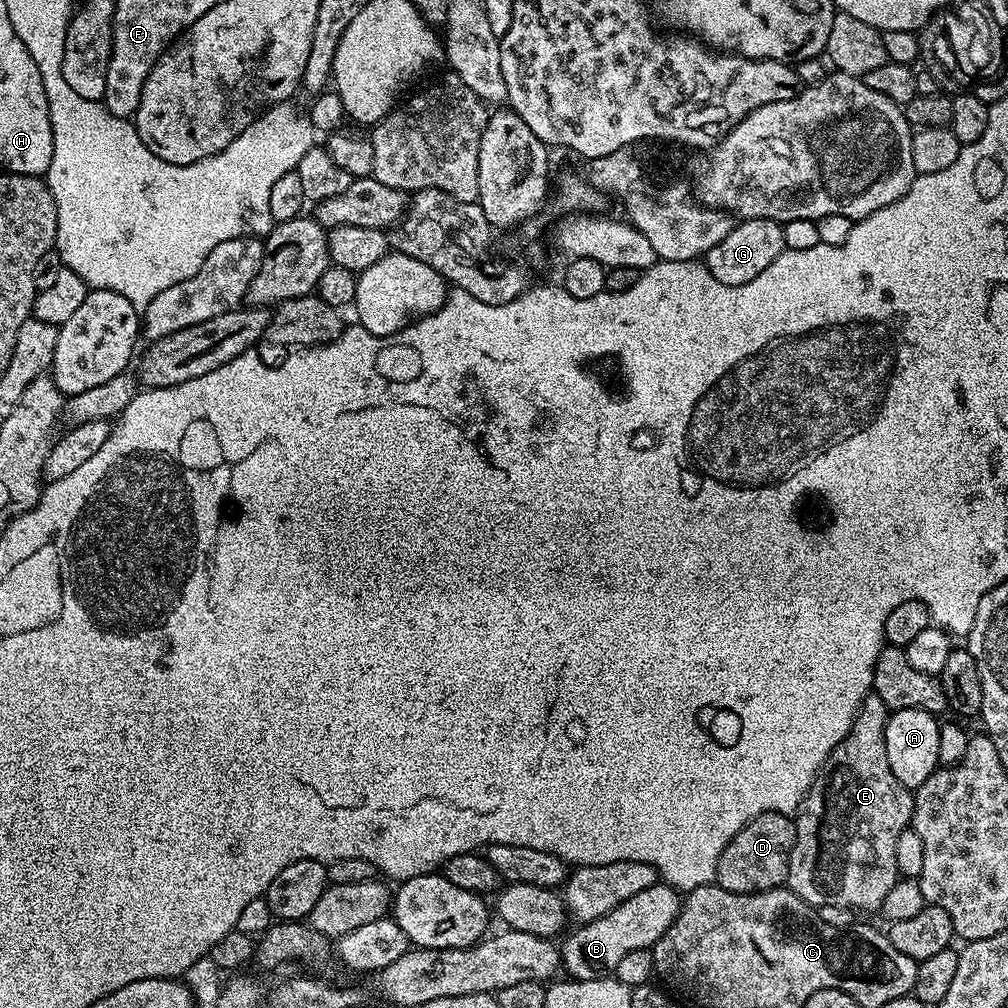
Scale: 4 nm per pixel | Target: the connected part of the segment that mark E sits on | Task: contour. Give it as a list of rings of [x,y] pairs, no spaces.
[[[870,694],[864,699],[854,718],[851,730],[848,731],[842,742],[838,742],[836,749],[828,755],[826,762],[818,770],[810,790],[805,794],[799,812],[795,813],[796,841],[794,842],[794,850],[790,854],[787,887],[791,888],[794,894],[798,894],[798,898],[802,898],[817,910],[829,904],[845,910],[855,910],[857,913],[859,913],[858,911],[875,913],[882,906],[886,894],[890,894],[890,886],[894,886],[894,882],[898,879],[898,862],[894,862],[894,846],[898,842],[898,834],[902,834],[902,830],[906,830],[911,825],[914,792],[913,789],[902,786],[902,782],[898,782],[898,778],[894,778],[894,774],[890,774],[890,762],[886,758],[886,722],[889,715],[890,709],[882,702],[882,698]]]

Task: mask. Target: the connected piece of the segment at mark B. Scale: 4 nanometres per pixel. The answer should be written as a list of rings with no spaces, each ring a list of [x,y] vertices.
[[[658,882],[634,898],[626,898],[622,906],[610,910],[610,914],[599,916],[589,924],[581,924],[563,937],[564,944],[559,945],[562,968],[574,980],[602,980],[615,973],[618,962],[630,950],[651,949],[652,945],[670,930],[674,918],[678,918],[682,896],[672,885]]]

